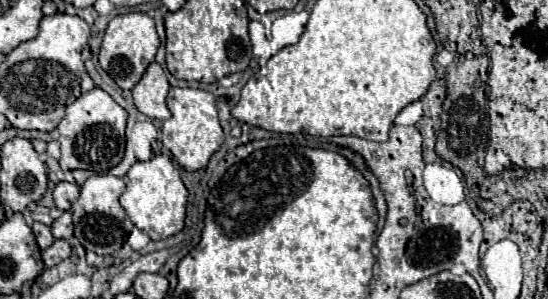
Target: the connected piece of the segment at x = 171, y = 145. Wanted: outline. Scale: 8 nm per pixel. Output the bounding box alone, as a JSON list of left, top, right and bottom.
[161,88,225,172]

